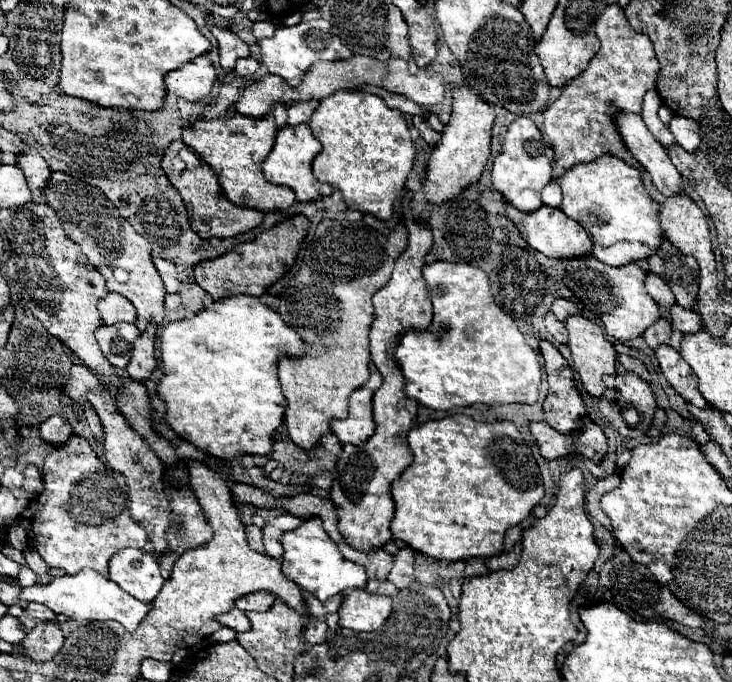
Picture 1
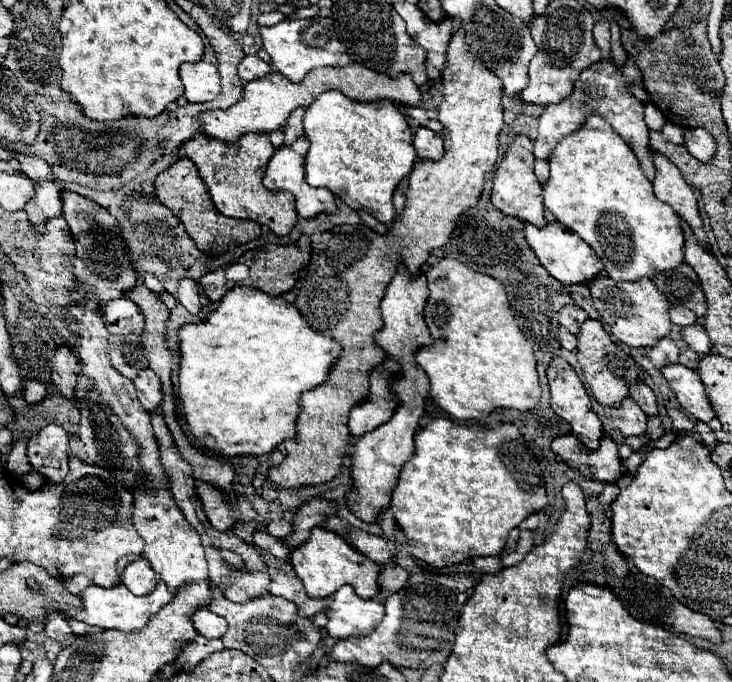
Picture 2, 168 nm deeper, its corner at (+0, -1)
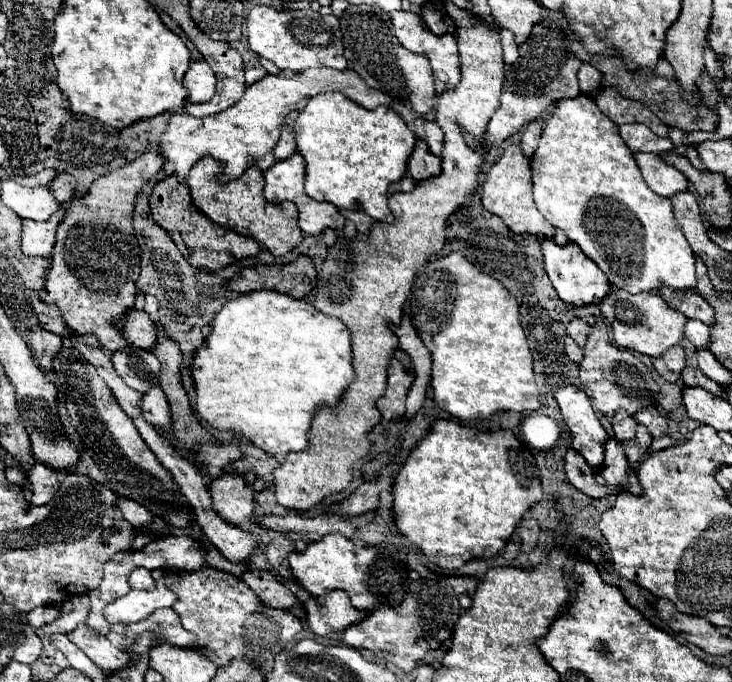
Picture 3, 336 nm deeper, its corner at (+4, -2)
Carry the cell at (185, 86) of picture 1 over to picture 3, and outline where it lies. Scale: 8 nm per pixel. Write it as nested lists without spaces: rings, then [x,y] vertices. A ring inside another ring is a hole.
[[[204,61],[190,63],[182,85],[188,89],[188,101],[192,103],[206,103],[216,93],[216,77]]]

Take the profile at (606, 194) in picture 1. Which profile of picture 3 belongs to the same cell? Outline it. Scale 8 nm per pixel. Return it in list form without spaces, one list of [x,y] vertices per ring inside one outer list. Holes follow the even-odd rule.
[[[578,95],[574,99],[558,101],[540,137],[530,167],[534,181],[534,203],[538,211],[580,247],[606,273],[612,285],[628,293],[652,291],[662,285],[672,289],[690,289],[696,285],[694,253],[682,235],[682,227],[678,227],[678,221],[672,215],[670,199],[650,191],[630,147],[626,147],[618,135],[618,125],[598,109],[594,99]]]

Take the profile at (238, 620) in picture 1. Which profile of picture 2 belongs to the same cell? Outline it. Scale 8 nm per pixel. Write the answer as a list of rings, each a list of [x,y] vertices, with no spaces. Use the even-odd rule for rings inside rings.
[[[196,610],[194,614],[190,614],[190,620],[194,624],[194,630],[204,638],[222,638],[222,634],[226,632],[226,620],[218,618],[218,614],[212,614],[210,610]]]

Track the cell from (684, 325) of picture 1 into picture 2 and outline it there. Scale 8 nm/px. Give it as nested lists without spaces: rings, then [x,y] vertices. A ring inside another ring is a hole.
[[[698,324],[698,326],[686,326],[686,328],[682,328],[682,336],[684,336],[684,340],[688,342],[688,346],[690,346],[696,354],[708,356],[708,354],[714,352],[714,348],[712,348],[712,344],[710,344],[710,338],[708,338],[706,330],[704,330],[700,324]]]

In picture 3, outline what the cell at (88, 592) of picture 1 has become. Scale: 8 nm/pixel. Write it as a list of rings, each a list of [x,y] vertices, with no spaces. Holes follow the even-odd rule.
[[[158,583],[152,591],[130,591],[122,599],[106,605],[106,621],[108,623],[134,623],[148,619],[156,609],[172,607],[176,595],[162,583]]]

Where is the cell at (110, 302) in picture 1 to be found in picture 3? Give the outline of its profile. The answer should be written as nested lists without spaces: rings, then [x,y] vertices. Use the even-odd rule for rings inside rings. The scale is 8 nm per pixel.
[[[130,309],[130,315],[126,315],[122,335],[130,345],[150,349],[158,337],[158,331],[156,331],[156,325],[146,311]]]

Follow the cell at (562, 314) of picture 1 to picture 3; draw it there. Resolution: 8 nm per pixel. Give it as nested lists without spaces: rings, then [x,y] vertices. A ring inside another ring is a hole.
[[[572,319],[568,323],[568,335],[582,347],[586,343],[586,337],[590,333],[590,325],[584,319]]]

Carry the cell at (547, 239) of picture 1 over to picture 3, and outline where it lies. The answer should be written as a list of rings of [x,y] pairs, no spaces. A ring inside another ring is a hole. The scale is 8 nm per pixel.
[[[542,239],[540,247],[544,253],[544,269],[562,301],[572,305],[588,305],[594,303],[596,297],[602,299],[608,295],[610,283],[606,275],[598,269],[598,265],[588,255],[582,255],[582,249],[578,249],[576,243],[556,245],[552,239]]]

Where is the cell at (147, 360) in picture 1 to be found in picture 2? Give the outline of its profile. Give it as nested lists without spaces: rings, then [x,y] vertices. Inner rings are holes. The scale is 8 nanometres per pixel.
[[[142,370],[142,374],[134,380],[134,386],[138,400],[146,412],[152,412],[162,404],[162,384],[152,370]]]

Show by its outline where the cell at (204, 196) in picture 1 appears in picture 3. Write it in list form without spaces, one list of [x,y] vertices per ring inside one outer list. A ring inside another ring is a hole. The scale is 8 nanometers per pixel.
[[[168,175],[166,179],[162,179],[154,185],[152,195],[150,195],[150,209],[152,209],[154,221],[170,233],[178,251],[194,267],[200,267],[206,271],[216,271],[216,269],[226,267],[232,261],[260,253],[260,243],[256,239],[252,239],[248,235],[238,235],[236,231],[228,231],[226,227],[212,223],[202,211],[198,211],[192,205],[188,183],[184,183],[184,181],[178,183],[178,179],[174,179],[174,175]]]

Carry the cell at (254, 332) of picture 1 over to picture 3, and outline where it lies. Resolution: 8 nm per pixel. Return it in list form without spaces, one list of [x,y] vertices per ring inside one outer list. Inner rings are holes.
[[[250,291],[226,301],[210,325],[210,337],[194,351],[192,363],[198,417],[212,429],[232,431],[276,457],[290,451],[304,451],[308,445],[306,431],[316,407],[334,407],[354,377],[346,325],[302,299],[298,301],[276,291]]]

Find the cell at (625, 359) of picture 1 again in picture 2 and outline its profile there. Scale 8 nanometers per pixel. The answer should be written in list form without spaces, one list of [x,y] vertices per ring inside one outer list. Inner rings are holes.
[[[640,382],[640,384],[636,384],[636,386],[632,386],[632,390],[630,390],[630,396],[638,402],[638,406],[648,414],[648,416],[658,416],[658,408],[656,408],[656,396],[654,396],[654,392],[644,384],[644,382]]]

